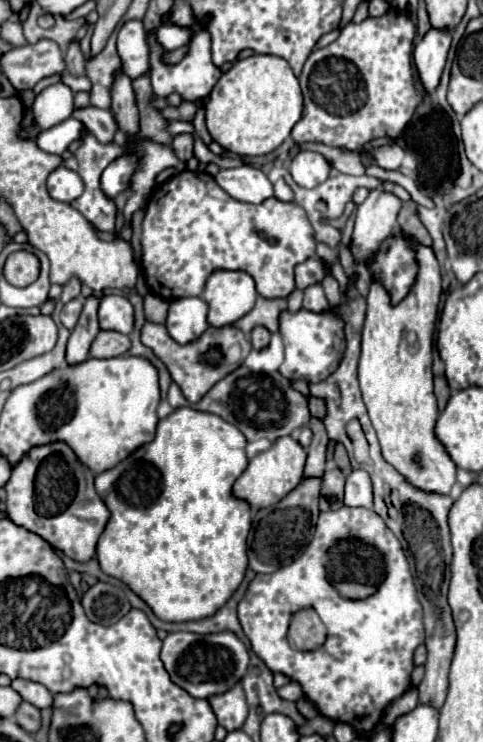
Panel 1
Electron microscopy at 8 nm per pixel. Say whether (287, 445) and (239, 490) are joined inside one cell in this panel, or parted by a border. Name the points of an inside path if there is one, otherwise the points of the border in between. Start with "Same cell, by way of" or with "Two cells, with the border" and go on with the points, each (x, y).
Same cell, by way of (276, 470)

